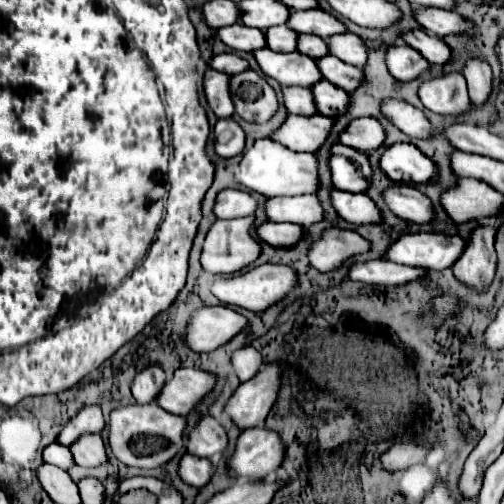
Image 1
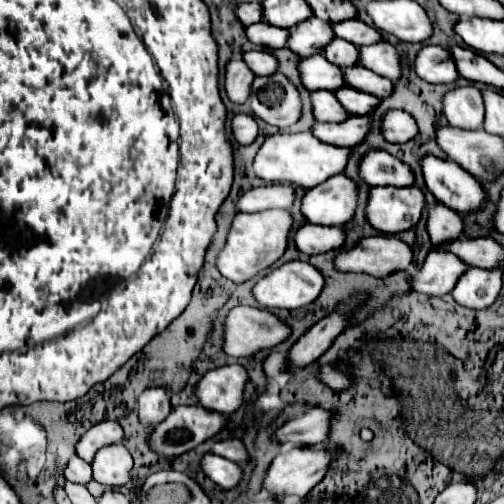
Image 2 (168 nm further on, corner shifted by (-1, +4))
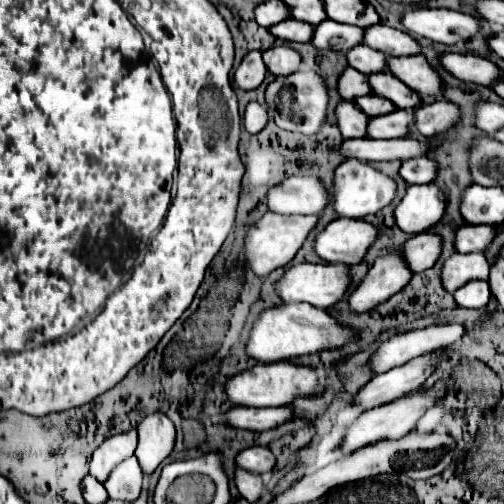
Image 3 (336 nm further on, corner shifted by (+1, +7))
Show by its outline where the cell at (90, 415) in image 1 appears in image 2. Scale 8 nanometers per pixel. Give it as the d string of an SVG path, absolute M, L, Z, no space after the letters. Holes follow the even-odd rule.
M102 421L102 423L96 423L92 429L88 429L82 435L76 451L78 451L80 459L84 459L86 463L92 463L94 455L102 447L122 443L122 441L124 441L124 429L120 427L120 423L118 421Z

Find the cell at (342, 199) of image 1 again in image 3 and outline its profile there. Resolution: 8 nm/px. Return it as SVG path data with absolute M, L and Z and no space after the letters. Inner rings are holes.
M436 184L408 186L402 202L394 208L396 226L408 234L424 232L442 218L444 206L444 194Z

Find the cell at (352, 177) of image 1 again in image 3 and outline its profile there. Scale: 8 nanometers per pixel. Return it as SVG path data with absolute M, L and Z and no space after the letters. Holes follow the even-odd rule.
M412 158L402 162L398 174L408 182L408 184L430 184L436 178L436 164L432 160Z

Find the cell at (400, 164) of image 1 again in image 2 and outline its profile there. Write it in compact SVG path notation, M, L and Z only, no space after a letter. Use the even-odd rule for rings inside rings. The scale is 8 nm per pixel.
M424 157L422 169L428 189L446 207L456 213L474 213L484 207L486 191L456 163L438 157Z

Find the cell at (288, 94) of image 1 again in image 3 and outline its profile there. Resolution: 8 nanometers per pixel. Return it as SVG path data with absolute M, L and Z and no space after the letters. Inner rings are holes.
M340 100L336 104L336 120L344 138L364 138L368 116L348 100Z

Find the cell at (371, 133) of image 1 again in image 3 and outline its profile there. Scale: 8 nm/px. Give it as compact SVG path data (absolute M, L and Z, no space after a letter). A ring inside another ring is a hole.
M436 100L432 104L420 106L414 110L414 126L422 136L434 136L448 130L458 120L458 106Z

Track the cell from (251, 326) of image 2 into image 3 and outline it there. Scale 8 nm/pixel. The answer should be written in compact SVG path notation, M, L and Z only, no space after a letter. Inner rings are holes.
M306 302L300 304L282 304L268 310L262 310L250 330L246 344L246 354L260 362L278 362L292 356L302 356L308 352L330 350L342 346L350 340L352 330L340 326L326 310L314 308Z

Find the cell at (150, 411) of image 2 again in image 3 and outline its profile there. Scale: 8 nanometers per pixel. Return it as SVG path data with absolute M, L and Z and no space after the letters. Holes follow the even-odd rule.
M158 410L144 416L144 420L138 424L138 448L134 456L146 474L154 472L156 466L172 452L174 438L174 424L164 412Z

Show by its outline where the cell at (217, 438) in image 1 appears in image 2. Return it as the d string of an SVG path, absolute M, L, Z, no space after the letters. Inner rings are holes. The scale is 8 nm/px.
M226 439L222 443L216 443L212 447L212 453L226 457L230 461L236 461L236 463L248 463L250 461L250 455L248 455L248 451L240 439Z

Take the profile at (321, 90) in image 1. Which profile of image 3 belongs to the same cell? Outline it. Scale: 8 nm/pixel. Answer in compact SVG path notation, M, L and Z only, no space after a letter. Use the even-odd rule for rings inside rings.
M376 94L360 96L360 98L354 100L354 104L356 104L360 110L364 110L370 118L372 118L372 116L388 114L388 112L392 112L392 110L396 108L390 100L384 100L384 98L380 98L380 96L376 96Z

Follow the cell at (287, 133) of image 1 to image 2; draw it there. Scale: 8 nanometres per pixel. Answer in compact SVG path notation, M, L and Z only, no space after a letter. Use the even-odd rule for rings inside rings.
M352 115L350 119L342 121L342 123L316 123L312 127L312 133L326 141L326 143L332 143L332 145L338 145L338 147L354 147L354 145L360 145L368 131L372 127L372 117L370 115Z

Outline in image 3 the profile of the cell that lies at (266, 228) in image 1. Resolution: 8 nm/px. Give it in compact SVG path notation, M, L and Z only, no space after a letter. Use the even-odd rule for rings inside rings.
M336 218L314 238L316 254L326 262L356 264L376 238L376 228L364 220Z

